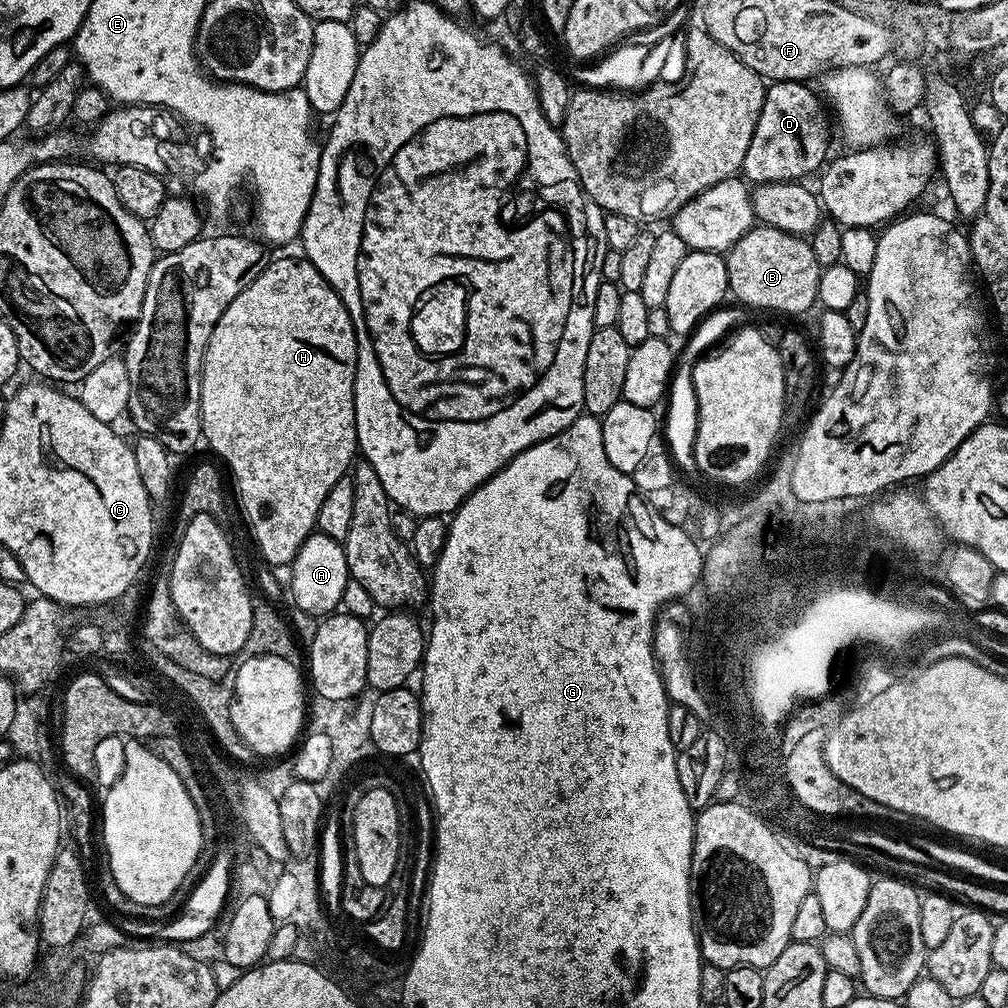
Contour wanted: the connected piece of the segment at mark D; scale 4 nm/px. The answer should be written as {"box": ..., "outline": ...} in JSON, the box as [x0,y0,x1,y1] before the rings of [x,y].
{"box":[742,80,829,185],"outline":[[[777,80],[767,85],[762,114],[758,114],[758,126],[754,126],[754,138],[750,138],[750,150],[746,150],[742,169],[745,181],[753,185],[783,180],[800,182],[808,178],[804,176],[819,173],[825,167],[829,159],[825,105],[808,87],[799,80]]]}

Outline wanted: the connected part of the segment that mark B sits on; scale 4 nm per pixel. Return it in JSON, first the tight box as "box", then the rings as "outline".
{"box":[726,226,822,312],"outline":[[[753,226],[750,231],[726,253],[728,262],[728,291],[737,296],[741,305],[769,308],[772,312],[804,312],[817,303],[818,282],[822,271],[818,258],[814,258],[811,243],[803,236],[786,234]]]}

